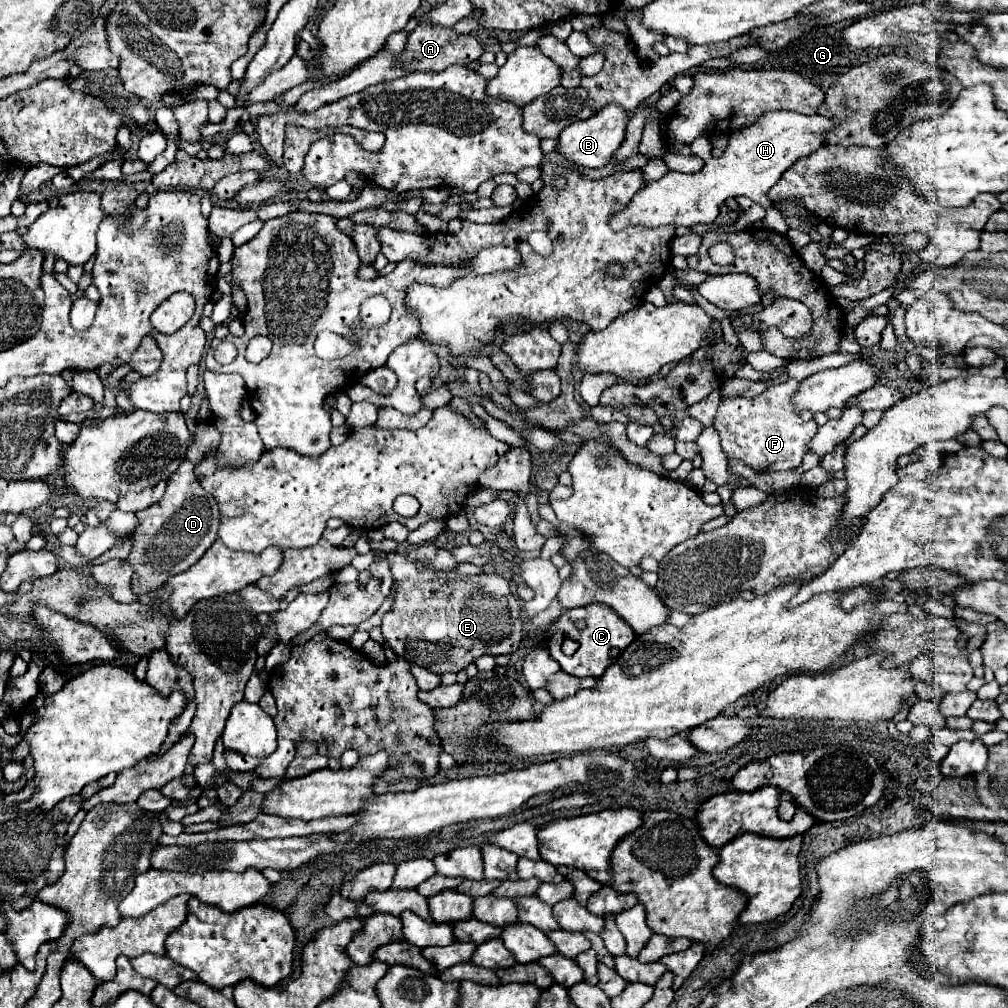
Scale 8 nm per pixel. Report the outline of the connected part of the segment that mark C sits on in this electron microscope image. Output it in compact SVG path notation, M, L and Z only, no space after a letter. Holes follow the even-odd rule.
M589 604L589 606L581 606L581 608L573 608L573 610L565 610L551 626L549 626L549 652L551 658L559 662L561 670L583 678L583 676L591 676L591 678L601 678L603 672L621 656L621 652L635 640L635 632L631 626L625 624L625 620L621 620L611 608L603 606L603 604ZM565 638L571 640L579 640L581 646L577 650L577 664L573 662L573 656L565 656L561 652L561 644Z

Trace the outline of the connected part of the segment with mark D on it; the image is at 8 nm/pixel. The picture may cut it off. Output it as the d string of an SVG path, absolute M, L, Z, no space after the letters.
M183 460L167 480L167 490L159 502L137 512L137 528L131 534L133 546L125 562L131 564L131 590L141 596L165 584L167 578L191 568L215 542L219 528L219 506L215 498L195 480L195 464Z

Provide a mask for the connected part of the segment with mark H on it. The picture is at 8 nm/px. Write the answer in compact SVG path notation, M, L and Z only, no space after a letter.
M775 110L775 112L767 112L767 116L763 116L759 122L751 124L749 128L745 130L739 130L739 132L733 132L729 136L729 144L723 152L723 156L715 158L712 156L712 146L710 139L705 137L699 137L694 140L691 145L691 151L699 157L701 157L705 166L701 172L697 174L683 174L683 172L667 172L663 178L655 180L655 182L649 182L645 184L635 196L633 200L617 212L617 216L611 216L609 220L609 226L611 230L623 230L623 228L629 228L629 226L643 226L643 228L657 228L657 226L695 226L695 224L711 224L717 214L719 214L719 208L721 204L729 198L729 196L747 196L751 198L753 202L761 204L765 210L771 208L771 200L767 198L767 190L781 178L781 174L791 168L799 158L803 156L809 156L811 152L815 152L821 144L823 144L823 132L835 128L841 120L835 120L835 118L823 118L819 114L815 116L805 116L805 114L799 114L799 112L787 112L787 110Z

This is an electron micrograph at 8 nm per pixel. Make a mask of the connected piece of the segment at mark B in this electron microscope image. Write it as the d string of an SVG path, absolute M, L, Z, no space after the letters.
M609 104L601 112L593 114L587 120L579 120L575 124L569 124L563 128L563 132L557 138L555 152L561 154L569 164L573 166L587 166L587 168L603 168L611 162L615 150L625 140L625 128L627 128L627 114L623 108Z

